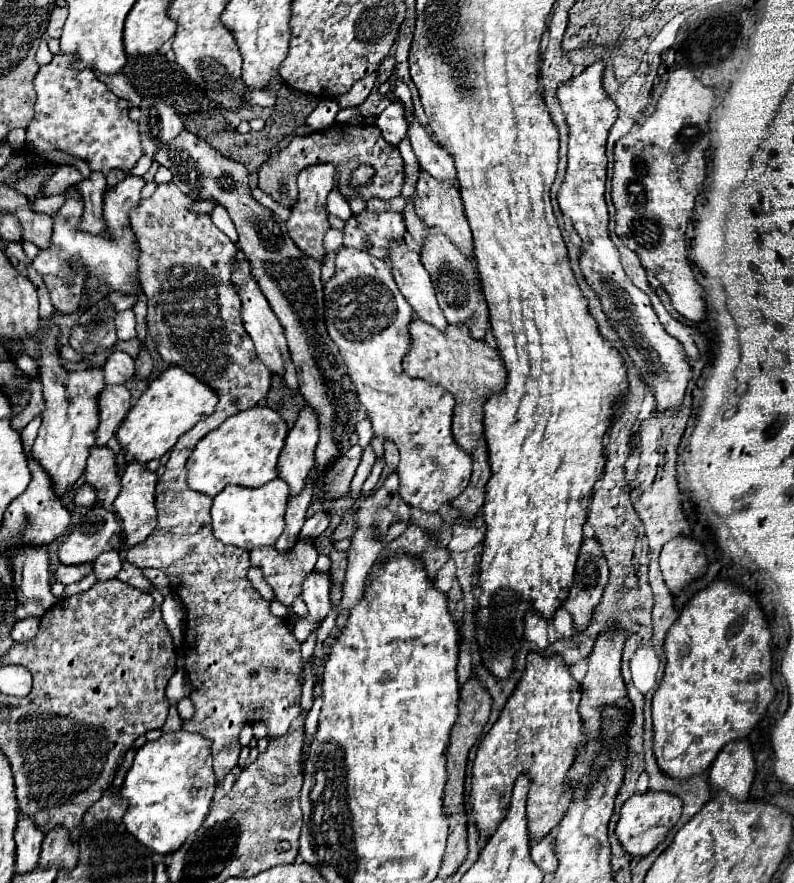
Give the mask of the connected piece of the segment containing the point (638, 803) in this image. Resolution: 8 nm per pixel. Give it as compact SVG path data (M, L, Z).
M648 790L644 794L632 794L620 810L620 820L616 824L616 836L624 850L632 856L646 856L652 852L668 834L668 830L678 822L682 814L682 800L670 792Z

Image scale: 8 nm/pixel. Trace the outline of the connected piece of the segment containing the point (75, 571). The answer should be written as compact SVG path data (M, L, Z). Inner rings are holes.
M92 564L86 566L58 566L56 568L56 580L62 582L64 586L82 580L84 576L88 576L92 572Z

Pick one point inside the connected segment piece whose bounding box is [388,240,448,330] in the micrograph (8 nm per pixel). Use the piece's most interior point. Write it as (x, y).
(413, 281)

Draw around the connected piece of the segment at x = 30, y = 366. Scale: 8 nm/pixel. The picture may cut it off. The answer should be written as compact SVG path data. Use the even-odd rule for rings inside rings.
M18 354L16 356L16 366L26 374L26 376L36 376L38 374L38 362L34 358L30 358L28 354Z

